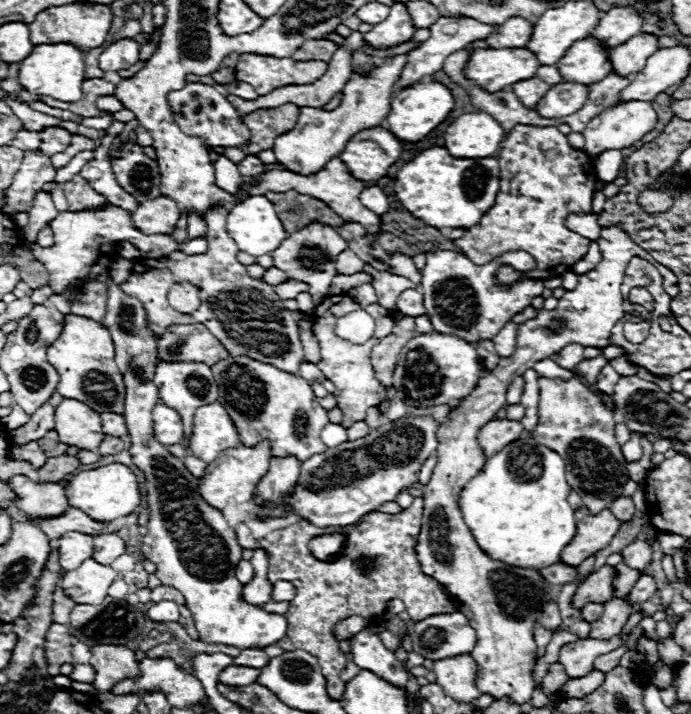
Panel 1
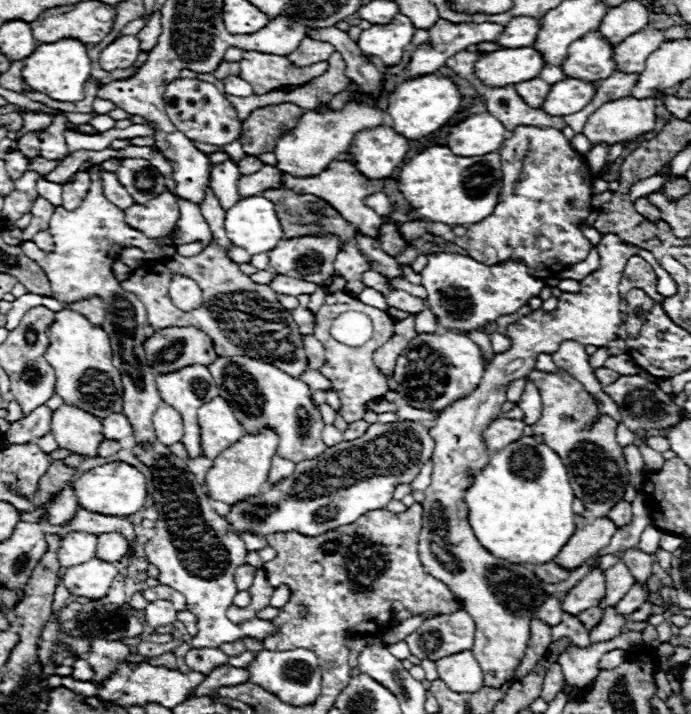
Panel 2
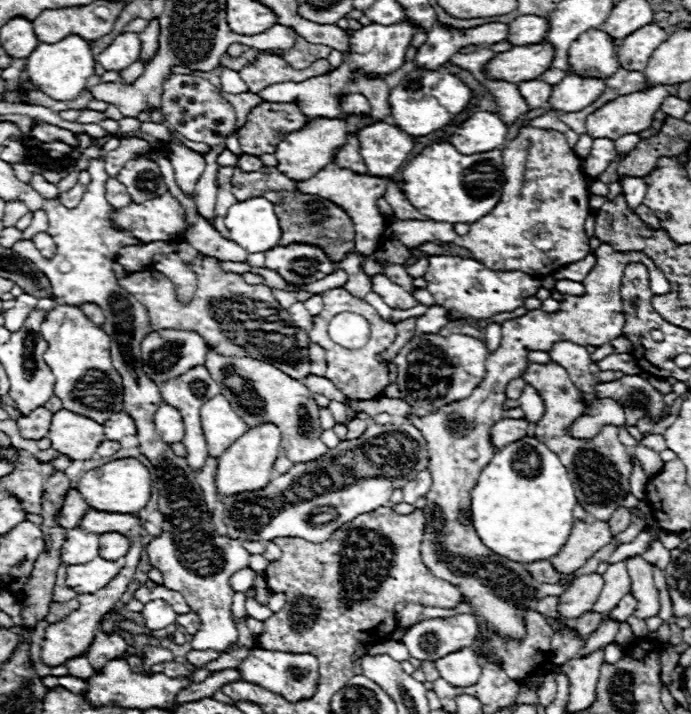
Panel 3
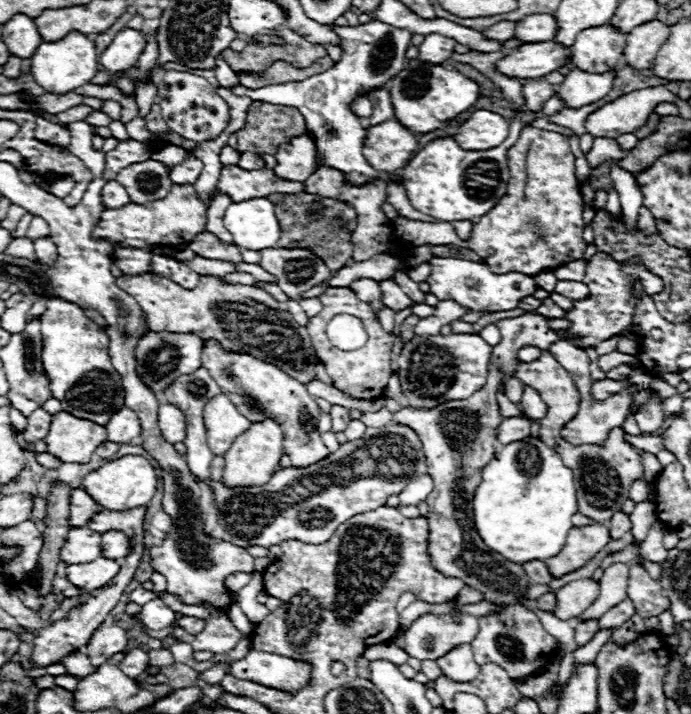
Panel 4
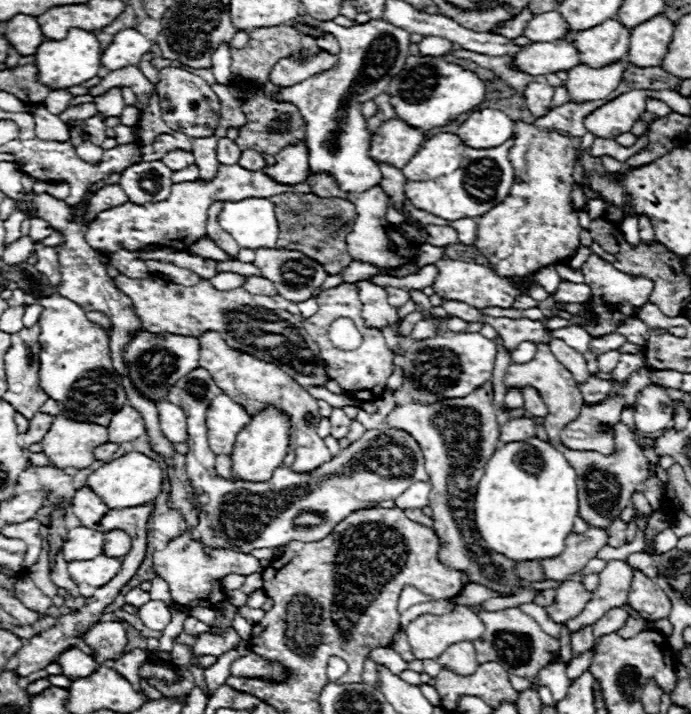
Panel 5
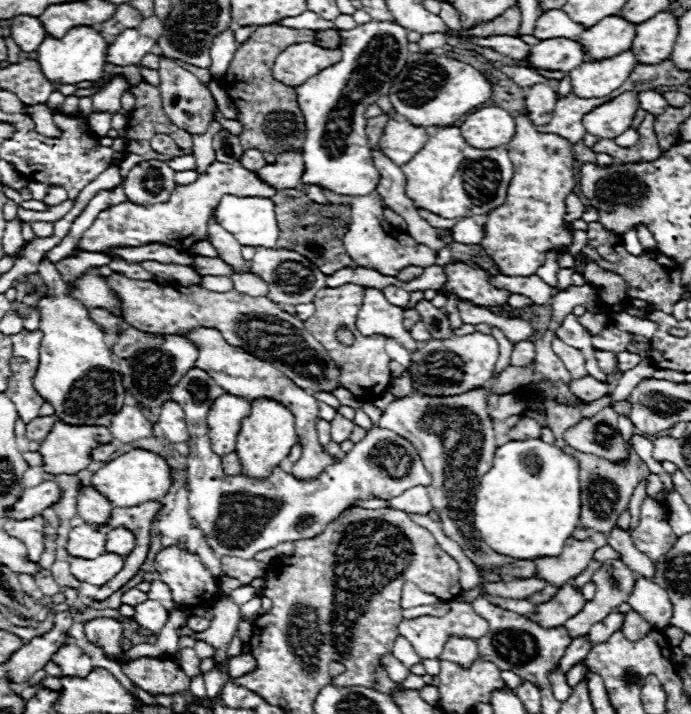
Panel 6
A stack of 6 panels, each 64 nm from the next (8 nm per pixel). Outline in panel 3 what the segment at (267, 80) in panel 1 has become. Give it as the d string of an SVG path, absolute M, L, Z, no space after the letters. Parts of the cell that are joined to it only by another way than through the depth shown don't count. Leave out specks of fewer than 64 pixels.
M260 56L252 66L246 66L240 70L240 78L244 78L244 82L248 82L248 90L256 94L270 84L302 82L312 76L326 74L328 70L330 70L330 62L326 58L316 60L312 66L304 70L294 70L280 56Z

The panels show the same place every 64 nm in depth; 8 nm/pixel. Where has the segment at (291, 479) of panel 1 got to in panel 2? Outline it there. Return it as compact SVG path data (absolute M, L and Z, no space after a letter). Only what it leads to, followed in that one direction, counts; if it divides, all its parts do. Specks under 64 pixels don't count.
M274 456L272 458L272 468L270 468L270 476L268 476L268 484L274 484L282 478L288 478L292 472L294 472L296 464L286 460L286 458L280 458L280 456Z

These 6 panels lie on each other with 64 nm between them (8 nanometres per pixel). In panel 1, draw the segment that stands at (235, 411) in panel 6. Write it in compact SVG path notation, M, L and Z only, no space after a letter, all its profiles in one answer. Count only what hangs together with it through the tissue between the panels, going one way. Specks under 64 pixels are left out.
M218 400L206 406L200 406L194 414L194 434L188 448L194 456L212 462L222 450L234 448L240 444L238 430L228 416L224 404Z

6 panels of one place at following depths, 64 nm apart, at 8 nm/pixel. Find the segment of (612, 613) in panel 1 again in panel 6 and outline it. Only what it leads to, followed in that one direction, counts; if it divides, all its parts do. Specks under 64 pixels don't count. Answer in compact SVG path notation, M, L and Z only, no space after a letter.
M580 662L580 664L576 664L576 666L566 674L566 684L568 684L570 688L574 688L574 686L582 680L582 676L584 676L584 664Z

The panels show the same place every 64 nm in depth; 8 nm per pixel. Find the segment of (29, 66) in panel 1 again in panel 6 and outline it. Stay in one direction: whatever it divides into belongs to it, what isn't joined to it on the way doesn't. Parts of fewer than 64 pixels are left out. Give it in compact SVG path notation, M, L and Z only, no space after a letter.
M76 26L66 32L64 38L52 38L48 36L40 48L38 48L38 62L42 68L42 74L52 84L78 84L78 82L94 82L100 80L104 74L104 58L106 58L108 42L102 38L98 30L92 26Z

